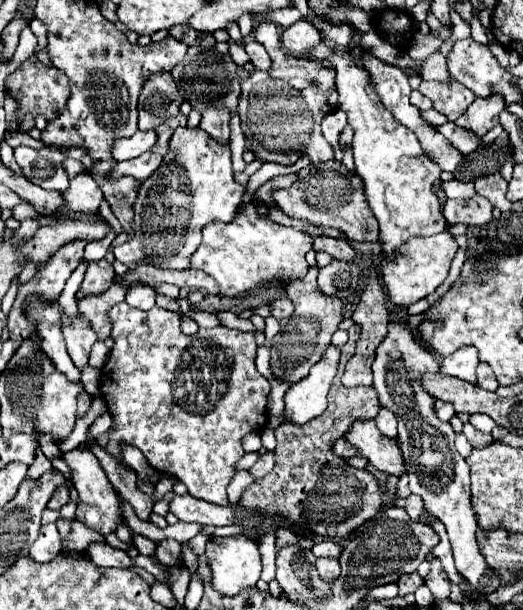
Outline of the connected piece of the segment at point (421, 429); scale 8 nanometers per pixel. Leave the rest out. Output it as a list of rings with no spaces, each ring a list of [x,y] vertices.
[[[390,320],[388,334],[376,350],[376,360],[372,364],[374,372],[374,388],[378,390],[380,404],[392,410],[398,418],[398,436],[400,450],[404,454],[406,472],[410,476],[410,490],[424,500],[424,506],[446,526],[456,570],[476,588],[490,586],[498,576],[480,554],[476,542],[476,518],[470,508],[470,474],[466,460],[454,448],[454,430],[448,422],[442,422],[434,416],[432,404],[434,398],[422,388],[420,374],[422,372],[438,372],[438,362],[434,354],[422,346],[408,324],[404,320]]]

